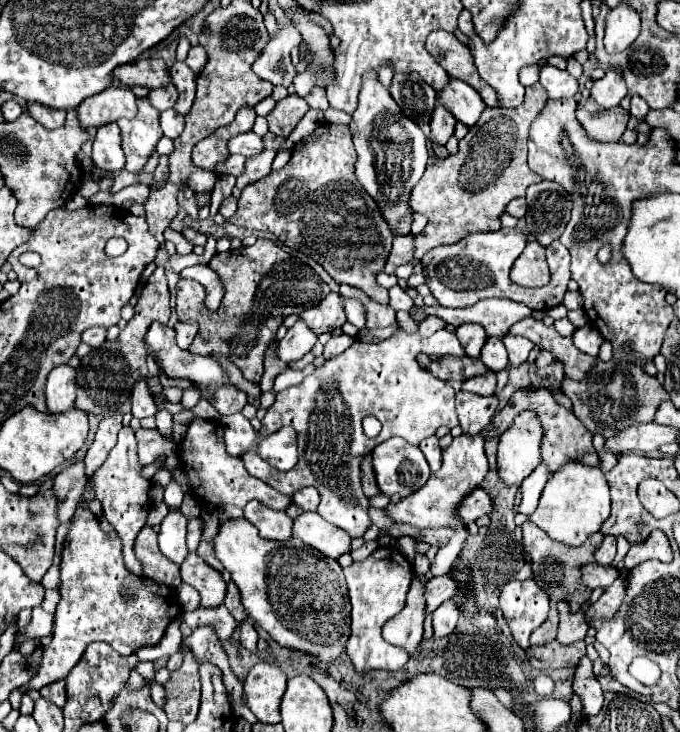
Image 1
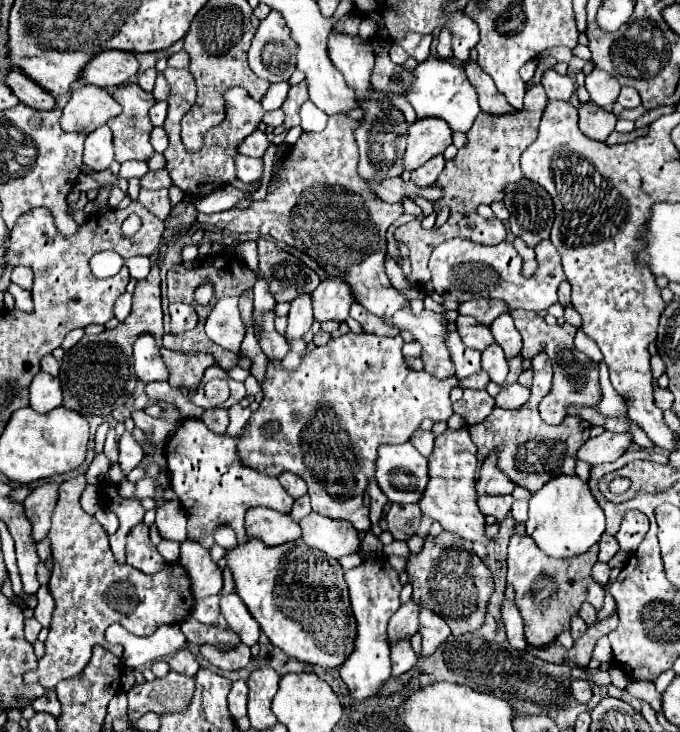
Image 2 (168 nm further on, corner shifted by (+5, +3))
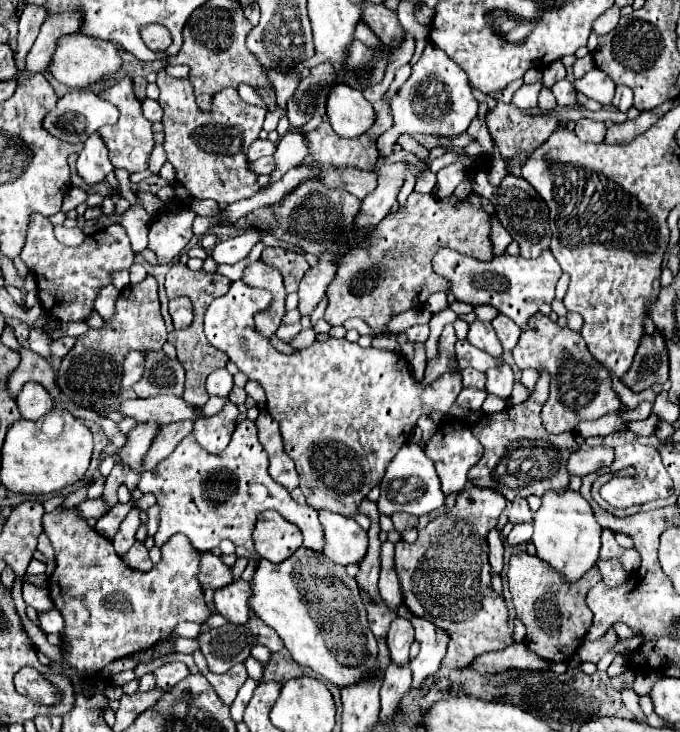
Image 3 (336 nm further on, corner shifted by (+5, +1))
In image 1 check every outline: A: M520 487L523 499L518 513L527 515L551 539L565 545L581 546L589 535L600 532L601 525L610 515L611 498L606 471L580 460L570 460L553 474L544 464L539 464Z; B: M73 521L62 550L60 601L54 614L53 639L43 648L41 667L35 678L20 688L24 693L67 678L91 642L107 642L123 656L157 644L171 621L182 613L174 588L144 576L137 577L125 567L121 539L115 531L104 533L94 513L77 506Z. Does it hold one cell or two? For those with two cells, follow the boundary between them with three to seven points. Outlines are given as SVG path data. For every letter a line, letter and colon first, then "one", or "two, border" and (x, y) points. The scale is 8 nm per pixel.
A: two, border (551, 473), (539, 495), (537, 506), (528, 516)
B: one

